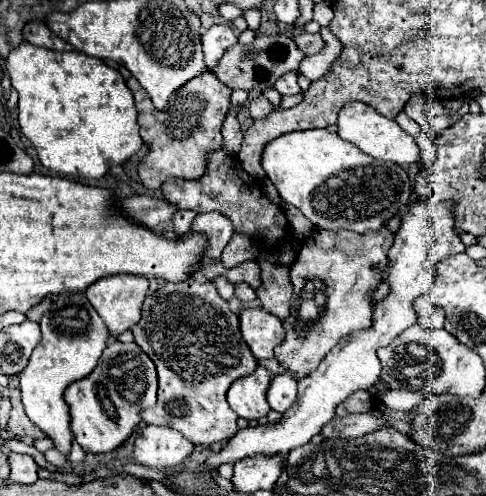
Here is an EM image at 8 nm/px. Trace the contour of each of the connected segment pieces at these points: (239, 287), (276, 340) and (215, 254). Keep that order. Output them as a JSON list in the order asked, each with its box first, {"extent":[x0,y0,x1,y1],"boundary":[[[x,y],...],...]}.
[{"extent":[234,282,256,302],"boundary":[[[238,282],[238,284],[234,284],[234,296],[238,298],[238,300],[242,300],[242,302],[246,302],[246,300],[254,300],[256,298],[256,294],[254,294],[254,290],[246,284],[246,282]]]},{"extent":[240,308,284,358],"boundary":[[[246,308],[240,314],[242,338],[254,358],[274,358],[274,348],[284,340],[282,322],[264,308]]]},{"extent":[190,212,234,260],"boundary":[[[206,212],[194,218],[190,232],[202,234],[208,240],[206,250],[202,254],[204,260],[220,260],[224,246],[230,242],[234,234],[234,228],[232,228],[232,222],[220,212]]]}]

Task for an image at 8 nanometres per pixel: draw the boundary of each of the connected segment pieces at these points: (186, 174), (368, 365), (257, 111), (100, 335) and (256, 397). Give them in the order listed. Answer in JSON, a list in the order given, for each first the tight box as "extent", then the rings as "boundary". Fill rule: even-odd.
[{"extent":[126,70,232,190],"boundary":[[[206,70],[200,76],[194,76],[192,80],[188,80],[188,84],[180,86],[172,94],[172,100],[168,100],[168,108],[158,110],[154,108],[152,100],[134,78],[128,78],[126,86],[134,94],[142,142],[150,148],[150,152],[138,164],[138,176],[142,184],[146,188],[156,190],[166,178],[196,180],[198,176],[202,176],[206,170],[204,166],[206,166],[208,154],[222,148],[220,128],[228,112],[232,90],[220,84],[220,80]]]},{"extent":[204,200,466,470],"boundary":[[[422,200],[412,204],[402,216],[402,226],[396,232],[394,244],[388,252],[390,294],[374,304],[372,326],[362,332],[352,332],[348,340],[342,340],[340,344],[336,344],[336,348],[332,348],[332,352],[328,352],[328,356],[320,362],[316,372],[298,380],[298,398],[276,424],[258,424],[256,428],[238,430],[236,436],[232,436],[220,452],[204,460],[204,468],[216,470],[222,464],[236,464],[256,454],[288,454],[292,448],[304,446],[312,440],[312,436],[320,434],[322,426],[334,418],[334,410],[340,402],[344,402],[350,394],[358,390],[370,390],[378,382],[380,360],[376,356],[376,350],[388,346],[404,328],[416,322],[414,300],[432,288],[436,264],[464,250],[466,246],[454,232],[454,216],[450,204],[428,204]]]},{"extent":[250,96,274,120],"boundary":[[[258,96],[258,98],[254,98],[254,100],[250,102],[250,116],[252,116],[254,120],[266,118],[272,110],[274,110],[274,106],[272,106],[264,96]]]},{"extent":[20,292,110,454],"boundary":[[[80,292],[74,294],[60,294],[54,298],[52,308],[40,320],[42,340],[34,348],[28,366],[20,374],[20,390],[22,390],[22,404],[26,416],[48,436],[54,440],[54,448],[62,454],[70,452],[72,432],[70,432],[70,412],[68,404],[64,402],[64,390],[80,380],[86,378],[98,364],[102,350],[110,340],[110,332],[106,324],[100,320],[98,312],[88,304],[88,298]]]},{"extent":[228,366,272,420],"boundary":[[[258,366],[254,374],[234,380],[228,390],[228,404],[244,420],[260,420],[270,412],[266,390],[272,382],[272,372]]]}]

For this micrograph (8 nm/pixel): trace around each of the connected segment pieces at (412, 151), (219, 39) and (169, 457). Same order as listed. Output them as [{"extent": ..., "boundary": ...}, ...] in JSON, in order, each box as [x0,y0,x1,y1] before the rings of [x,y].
[{"extent":[338,102,418,166],"boundary":[[[350,102],[340,110],[338,136],[342,136],[342,140],[346,140],[350,144],[356,144],[356,148],[360,148],[364,154],[368,154],[372,158],[388,160],[398,166],[418,162],[418,144],[414,142],[414,138],[408,136],[396,124],[396,120],[388,120],[388,118],[380,116],[374,108],[362,104],[362,102]]]},{"extent":[202,24,238,70],"boundary":[[[228,24],[212,26],[202,36],[202,52],[204,52],[204,62],[208,64],[208,70],[214,70],[216,64],[220,62],[220,56],[224,56],[224,52],[236,42],[238,38]]]},{"extent":[134,426,194,470],"boundary":[[[140,426],[134,438],[134,460],[158,470],[178,466],[194,450],[192,442],[168,426]]]}]

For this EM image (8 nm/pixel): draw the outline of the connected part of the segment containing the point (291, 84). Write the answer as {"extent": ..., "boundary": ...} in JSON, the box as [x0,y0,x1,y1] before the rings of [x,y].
{"extent":[276,72,302,96],"boundary":[[[288,72],[286,76],[282,76],[280,80],[276,80],[276,90],[282,94],[282,96],[286,96],[286,94],[300,94],[302,90],[300,90],[300,86],[298,86],[298,82],[296,82],[296,72]]]}

